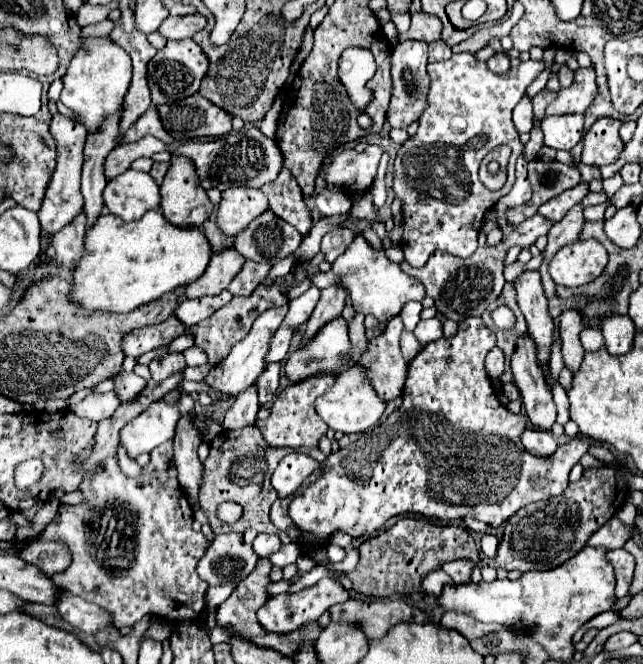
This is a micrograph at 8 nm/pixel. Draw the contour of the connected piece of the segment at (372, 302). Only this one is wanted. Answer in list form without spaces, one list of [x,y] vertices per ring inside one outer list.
[[[356,234],[352,244],[346,248],[342,256],[336,258],[332,268],[328,272],[316,272],[312,278],[316,288],[328,288],[328,286],[342,286],[352,300],[352,306],[356,312],[362,314],[372,314],[380,322],[380,330],[386,328],[386,322],[394,316],[400,314],[402,306],[408,300],[422,300],[424,294],[424,284],[412,276],[408,276],[402,268],[392,264],[386,254],[374,250],[370,242],[362,236]]]

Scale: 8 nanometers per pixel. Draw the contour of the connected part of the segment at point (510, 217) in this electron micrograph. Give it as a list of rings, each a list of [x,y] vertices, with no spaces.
[[[582,142],[570,152],[574,158],[574,164],[566,166],[558,160],[542,162],[540,158],[530,160],[528,164],[528,180],[532,186],[532,198],[524,202],[522,206],[508,208],[506,220],[510,226],[518,226],[522,220],[530,218],[546,200],[562,194],[568,188],[574,188],[580,182],[580,154],[582,154]]]

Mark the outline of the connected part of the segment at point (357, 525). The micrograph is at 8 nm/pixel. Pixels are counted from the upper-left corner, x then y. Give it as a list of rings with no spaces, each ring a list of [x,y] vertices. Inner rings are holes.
[[[470,318],[460,322],[456,336],[430,342],[418,352],[408,366],[402,406],[382,424],[364,432],[354,444],[332,452],[324,462],[320,462],[318,466],[326,466],[326,474],[312,482],[300,496],[292,498],[290,518],[302,530],[306,554],[324,546],[336,530],[344,530],[354,538],[374,536],[384,522],[400,514],[422,514],[448,522],[478,518],[496,528],[522,506],[560,496],[568,486],[572,466],[588,452],[590,444],[586,438],[572,438],[570,442],[560,444],[548,458],[534,456],[522,448],[520,436],[516,436],[516,420],[526,420],[526,414],[524,410],[512,414],[498,402],[484,368],[486,354],[494,346],[494,332],[482,324],[482,318]]]

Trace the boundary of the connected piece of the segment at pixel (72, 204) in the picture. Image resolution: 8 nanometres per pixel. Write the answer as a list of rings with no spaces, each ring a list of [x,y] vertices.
[[[54,114],[52,122],[50,122],[50,132],[56,142],[58,156],[56,156],[56,170],[54,170],[54,176],[52,176],[48,188],[46,188],[46,196],[44,196],[42,208],[38,212],[38,218],[40,218],[42,230],[52,236],[54,232],[68,226],[70,220],[74,220],[82,212],[80,170],[82,170],[82,148],[86,142],[86,130],[82,130],[74,120],[62,116],[62,114]]]

